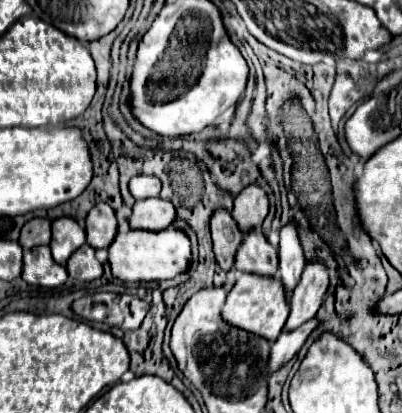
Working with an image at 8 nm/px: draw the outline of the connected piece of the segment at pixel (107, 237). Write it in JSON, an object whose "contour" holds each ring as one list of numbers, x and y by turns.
{"contour":[[100,202,96,204,86,218,86,234,88,234,88,244,92,248,108,248,116,236,116,216,114,210]]}

